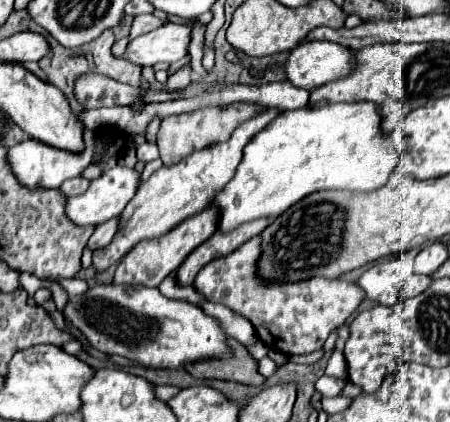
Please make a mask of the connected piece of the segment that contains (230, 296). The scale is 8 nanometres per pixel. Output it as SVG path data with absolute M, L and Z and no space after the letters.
M253 237L231 255L207 263L197 275L195 289L199 289L209 301L223 303L231 311L247 317L253 323L257 337L271 349L279 349L285 355L301 355L321 349L329 333L341 327L359 307L365 293L357 283L325 277L287 283L283 287L259 287L259 279L255 279L255 257L259 257L259 243L261 239Z

